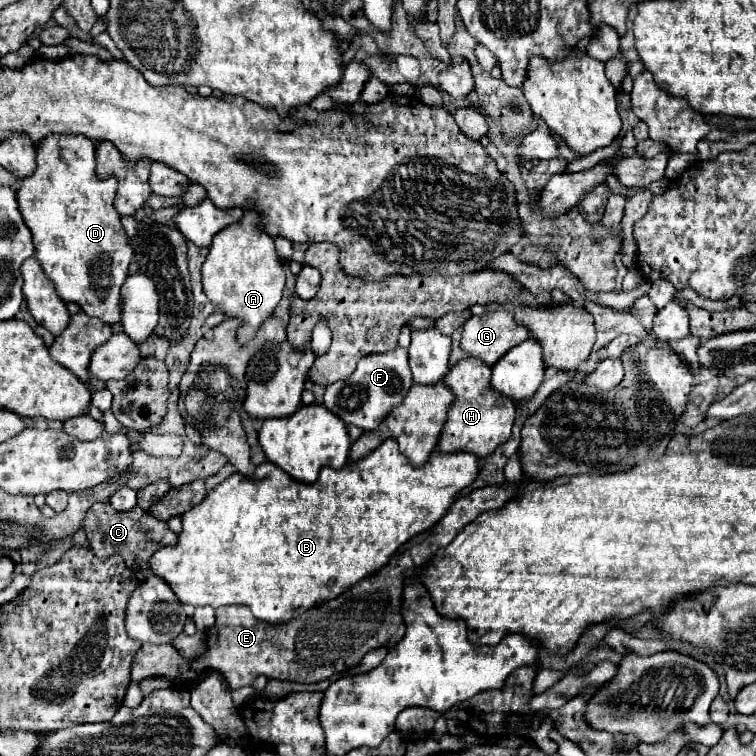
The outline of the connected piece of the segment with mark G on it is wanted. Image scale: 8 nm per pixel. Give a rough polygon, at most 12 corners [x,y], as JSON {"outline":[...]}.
{"outline":[[506,310],[470,316],[460,348],[494,366],[528,338]]}

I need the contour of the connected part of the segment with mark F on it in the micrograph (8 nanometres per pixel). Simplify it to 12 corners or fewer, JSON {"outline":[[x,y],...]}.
{"outline":[[404,348],[362,358],[324,406],[376,430],[412,386]]}

